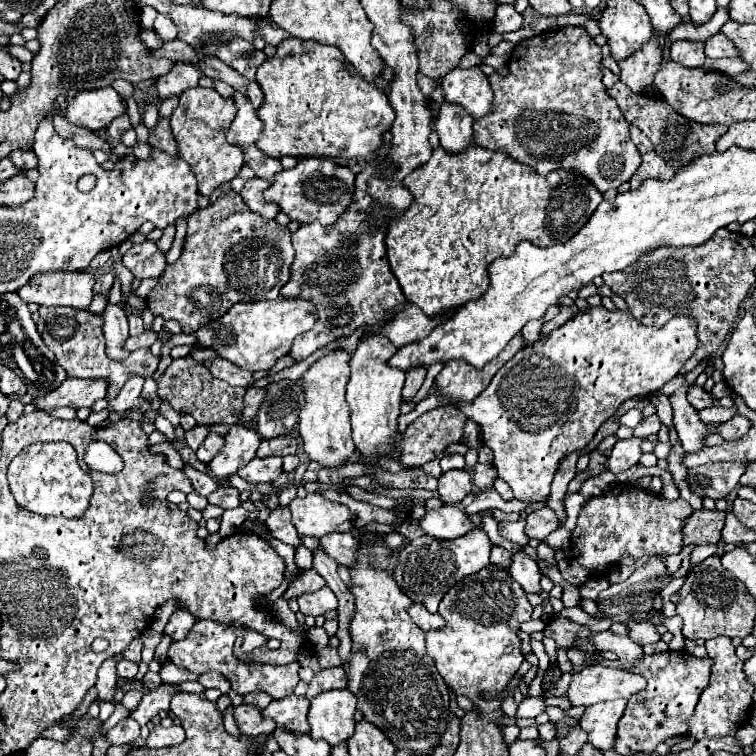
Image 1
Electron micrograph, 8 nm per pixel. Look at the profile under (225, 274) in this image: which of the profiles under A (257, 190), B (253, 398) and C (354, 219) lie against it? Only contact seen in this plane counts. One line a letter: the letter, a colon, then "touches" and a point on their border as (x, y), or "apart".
A: touches (254, 211)
B: apart
C: touches (291, 265)

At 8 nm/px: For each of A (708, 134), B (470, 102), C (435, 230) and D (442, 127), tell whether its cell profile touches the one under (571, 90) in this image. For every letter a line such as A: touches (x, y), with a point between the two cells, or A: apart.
A: touches (618, 107)
B: touches (490, 102)
C: touches (534, 167)
D: touches (472, 129)

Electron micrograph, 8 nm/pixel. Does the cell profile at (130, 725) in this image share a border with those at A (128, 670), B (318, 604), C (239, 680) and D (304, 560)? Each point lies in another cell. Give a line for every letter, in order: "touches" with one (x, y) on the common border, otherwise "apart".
A: apart
B: apart
C: apart
D: apart

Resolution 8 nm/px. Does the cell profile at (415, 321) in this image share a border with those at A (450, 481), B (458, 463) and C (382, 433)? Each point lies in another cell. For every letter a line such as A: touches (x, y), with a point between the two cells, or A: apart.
A: apart
B: apart
C: touches (388, 339)

